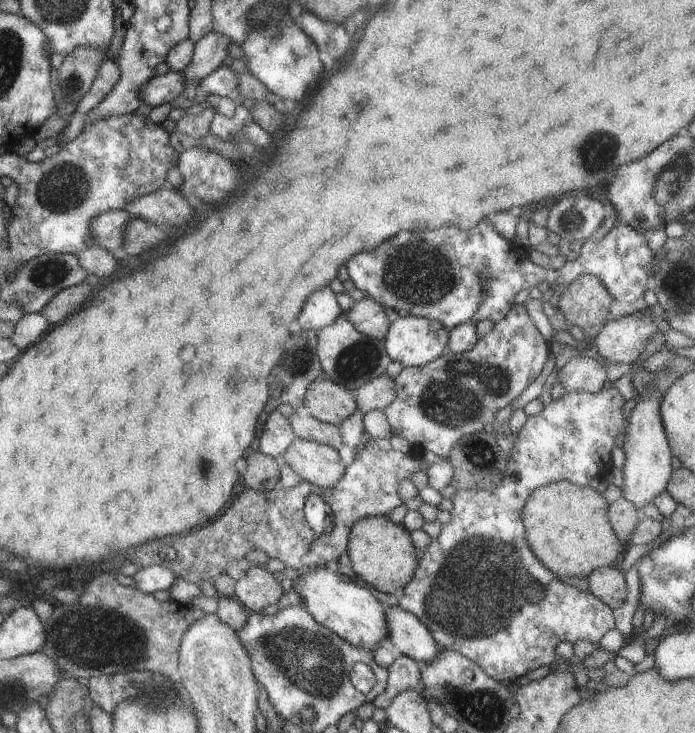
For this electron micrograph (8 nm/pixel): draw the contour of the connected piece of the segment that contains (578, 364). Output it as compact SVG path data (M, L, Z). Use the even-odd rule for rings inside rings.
M595 356L573 357L563 363L562 368L557 372L557 382L560 382L567 392L597 393L603 389L607 380L606 367L602 360Z

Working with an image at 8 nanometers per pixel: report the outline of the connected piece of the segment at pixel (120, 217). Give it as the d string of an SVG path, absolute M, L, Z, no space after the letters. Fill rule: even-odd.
M124 209L106 211L93 217L90 232L95 244L113 254L122 252L125 226L132 217Z

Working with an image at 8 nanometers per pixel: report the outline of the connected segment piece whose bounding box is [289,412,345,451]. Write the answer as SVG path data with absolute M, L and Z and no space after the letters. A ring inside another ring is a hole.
M295 412L290 415L289 421L298 438L330 445L337 451L345 446L339 428L335 424L322 422L310 415L300 416Z

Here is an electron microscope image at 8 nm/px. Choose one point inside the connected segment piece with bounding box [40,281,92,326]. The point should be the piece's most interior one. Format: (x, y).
(68, 300)

